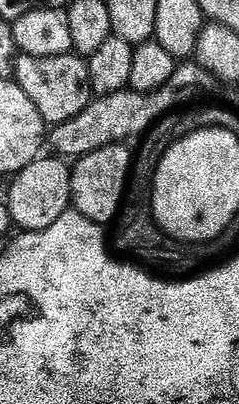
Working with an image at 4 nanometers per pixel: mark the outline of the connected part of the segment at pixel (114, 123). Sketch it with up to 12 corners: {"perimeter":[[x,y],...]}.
{"perimeter":[[193,60],[151,94],[95,97],[53,127],[48,146],[67,160],[129,143],[175,109],[181,90],[215,89]]}

